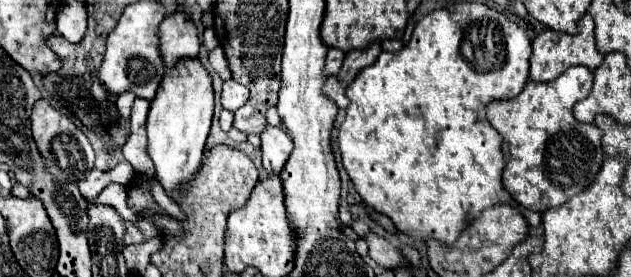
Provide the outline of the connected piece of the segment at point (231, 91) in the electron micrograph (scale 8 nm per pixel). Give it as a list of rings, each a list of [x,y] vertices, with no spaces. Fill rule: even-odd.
[[[224,80],[224,88],[222,88],[222,106],[226,110],[236,112],[238,108],[242,108],[248,102],[248,88],[244,84],[238,84],[236,80]]]

